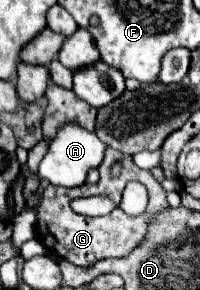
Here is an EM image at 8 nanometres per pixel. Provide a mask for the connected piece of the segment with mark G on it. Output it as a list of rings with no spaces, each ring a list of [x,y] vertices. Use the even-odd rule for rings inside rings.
[[[106,148],[104,160],[100,164],[100,180],[98,180],[98,184],[82,184],[82,186],[74,186],[74,188],[48,186],[44,190],[44,198],[40,202],[38,222],[36,222],[38,238],[48,250],[56,252],[60,258],[64,258],[64,260],[68,260],[68,262],[72,262],[76,266],[90,266],[90,264],[94,264],[96,260],[102,260],[102,258],[128,256],[136,248],[136,244],[140,244],[146,238],[148,226],[154,220],[154,216],[170,208],[170,204],[166,200],[166,190],[154,180],[150,170],[138,168],[132,162],[132,156],[128,156],[128,154],[120,154],[118,158],[122,160],[122,166],[124,166],[122,174],[118,178],[110,176],[110,164],[114,162],[114,148]],[[128,180],[142,182],[148,188],[148,194],[150,194],[146,212],[136,216],[136,218],[126,216],[124,210],[118,206],[120,198],[122,198],[122,190],[124,190]],[[78,196],[108,196],[110,200],[114,200],[116,208],[108,216],[100,216],[100,218],[80,216],[80,214],[74,214],[72,208],[70,208],[70,200],[78,198]]]

